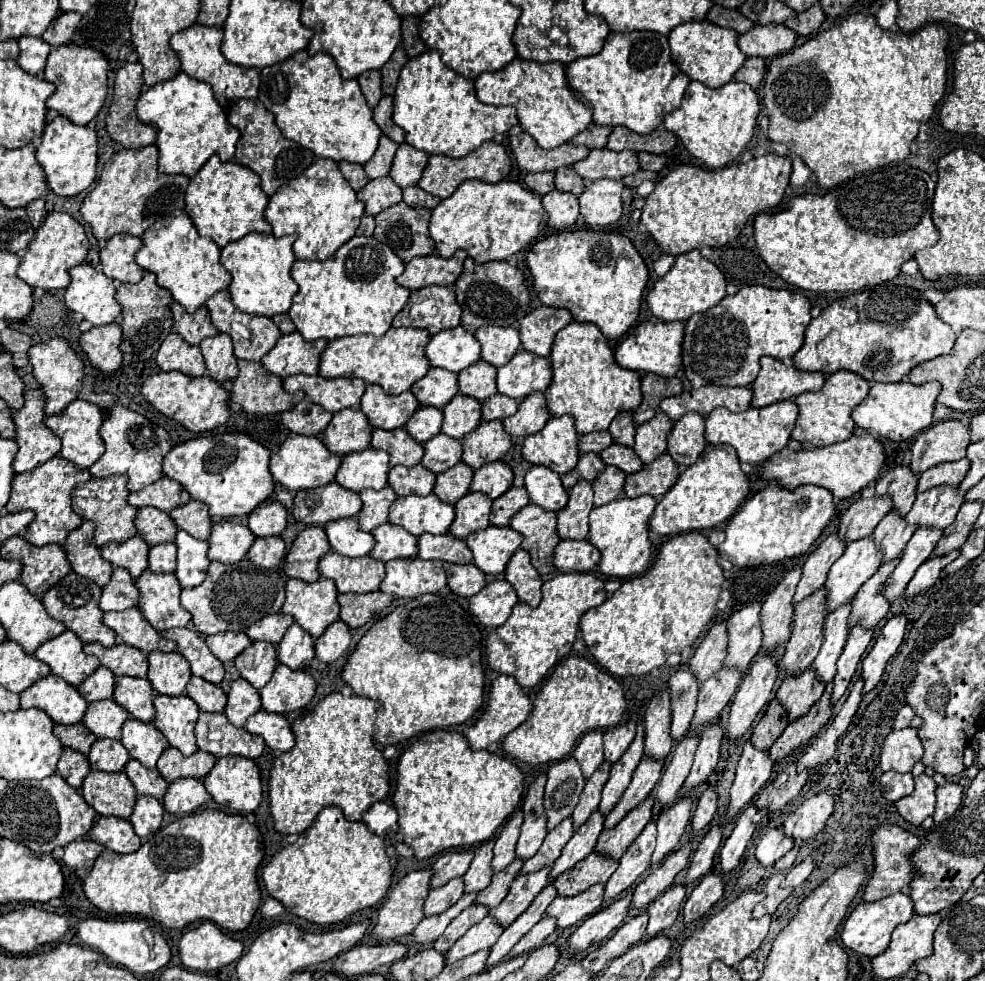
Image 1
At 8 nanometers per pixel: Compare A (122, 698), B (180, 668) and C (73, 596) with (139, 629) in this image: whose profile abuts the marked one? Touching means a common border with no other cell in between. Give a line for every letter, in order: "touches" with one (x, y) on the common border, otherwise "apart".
A: apart
B: touches (162, 650)
C: touches (109, 626)

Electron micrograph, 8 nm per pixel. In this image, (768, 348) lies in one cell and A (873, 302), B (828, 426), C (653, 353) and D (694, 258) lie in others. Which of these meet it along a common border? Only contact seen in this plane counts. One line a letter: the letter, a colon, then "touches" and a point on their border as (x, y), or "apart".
A: touches (803, 338)
B: apart
C: touches (682, 344)
D: touches (705, 310)

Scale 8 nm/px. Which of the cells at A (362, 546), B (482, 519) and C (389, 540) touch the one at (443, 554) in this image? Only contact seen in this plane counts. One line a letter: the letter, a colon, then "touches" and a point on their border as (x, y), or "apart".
A: apart
B: touches (456, 536)
C: touches (418, 547)

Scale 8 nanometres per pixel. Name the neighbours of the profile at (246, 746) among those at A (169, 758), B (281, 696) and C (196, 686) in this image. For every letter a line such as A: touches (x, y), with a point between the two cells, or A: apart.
A: touches (208, 752)
B: apart
C: touches (211, 711)

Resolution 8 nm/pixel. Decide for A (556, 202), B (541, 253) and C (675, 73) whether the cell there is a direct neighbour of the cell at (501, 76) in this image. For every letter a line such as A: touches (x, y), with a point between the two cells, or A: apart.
A: apart
B: apart
C: touches (578, 93)

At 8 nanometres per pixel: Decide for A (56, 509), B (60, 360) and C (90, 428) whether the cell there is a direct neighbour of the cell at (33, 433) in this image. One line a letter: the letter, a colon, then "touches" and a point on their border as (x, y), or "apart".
A: touches (37, 466)
B: touches (45, 398)
C: touches (53, 432)

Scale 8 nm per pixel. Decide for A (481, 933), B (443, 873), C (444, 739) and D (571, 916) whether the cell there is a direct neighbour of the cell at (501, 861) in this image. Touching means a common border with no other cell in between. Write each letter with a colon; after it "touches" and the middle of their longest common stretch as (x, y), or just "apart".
A: apart
B: apart
C: touches (506, 821)
D: apart

